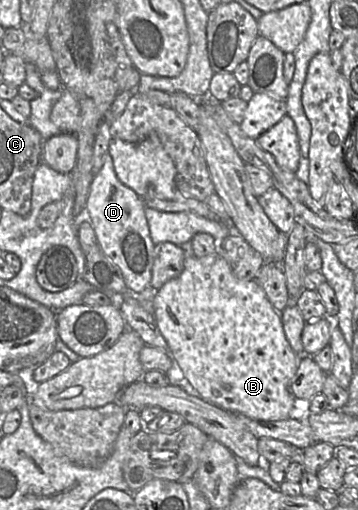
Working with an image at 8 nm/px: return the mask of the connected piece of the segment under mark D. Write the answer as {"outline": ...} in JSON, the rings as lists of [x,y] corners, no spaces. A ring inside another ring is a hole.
{"outline":[[[109,153],[104,156],[104,163],[99,172],[93,176],[85,209],[87,212],[86,221],[90,221],[96,240],[103,253],[120,269],[127,290],[134,295],[141,293],[150,286],[154,267],[155,244],[150,237],[149,226],[141,197],[118,179]]]}

